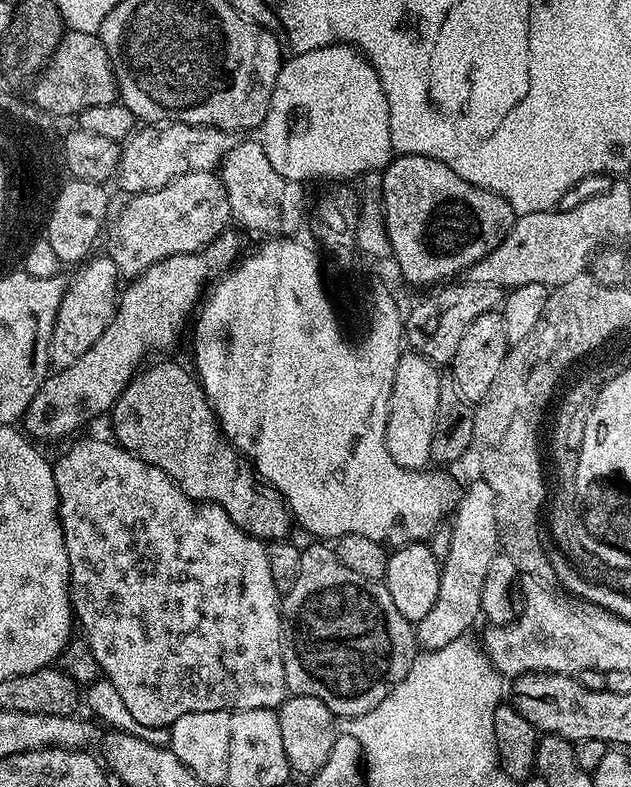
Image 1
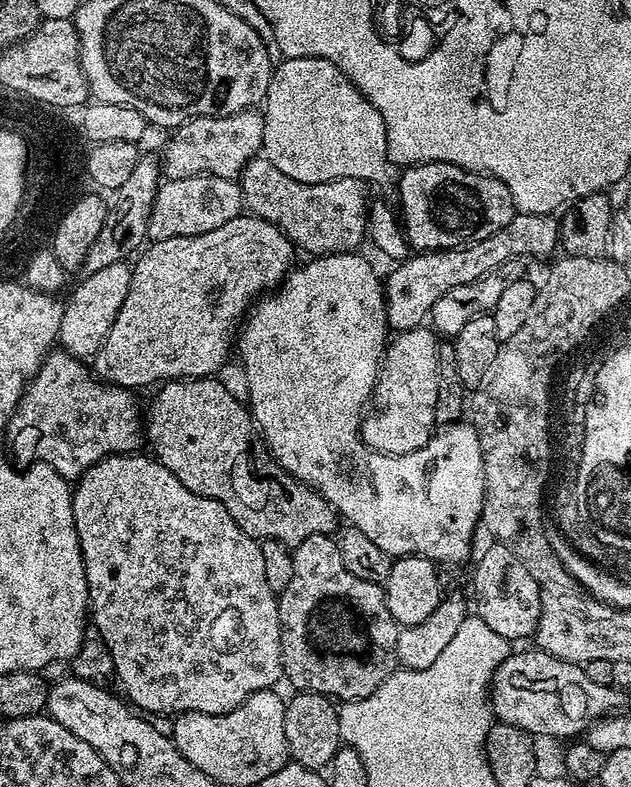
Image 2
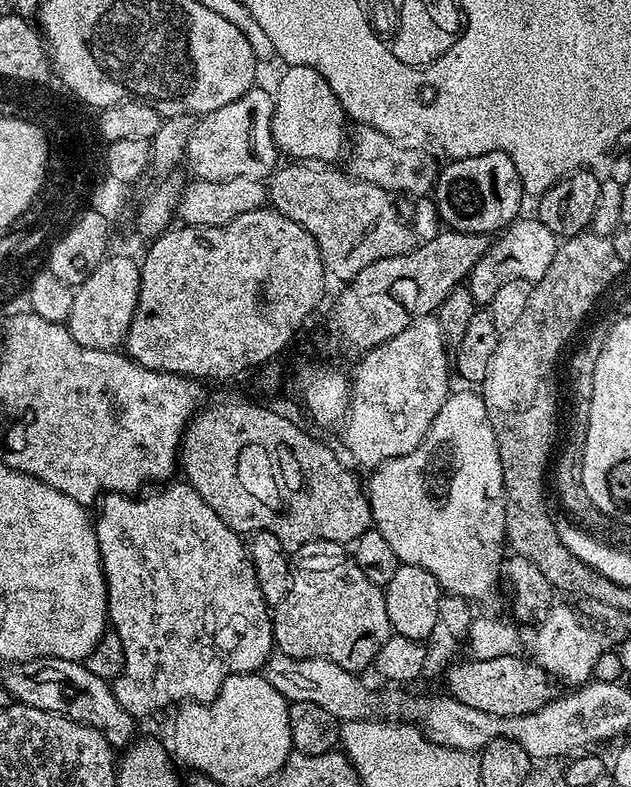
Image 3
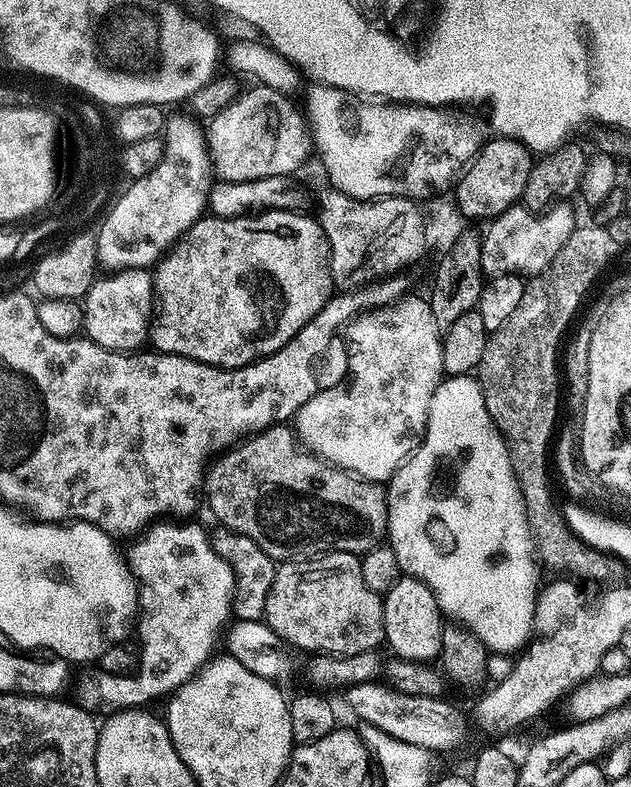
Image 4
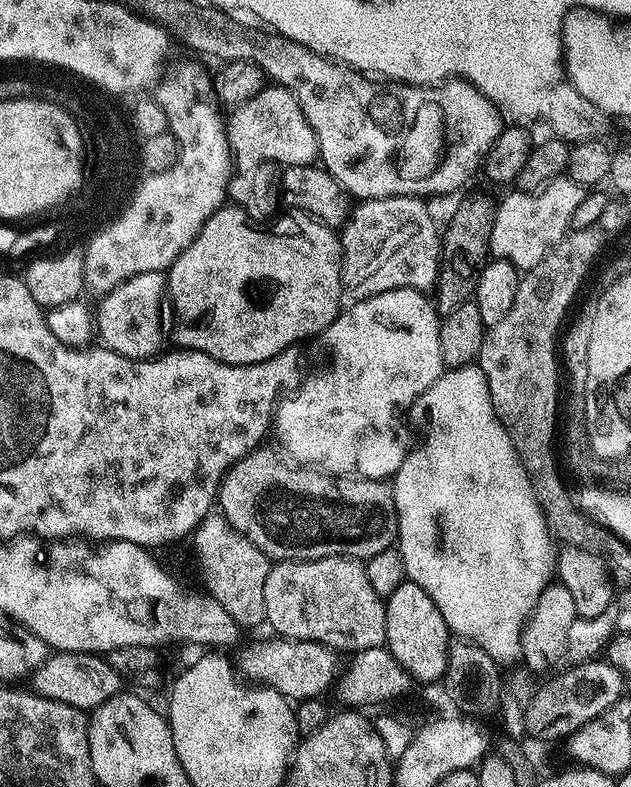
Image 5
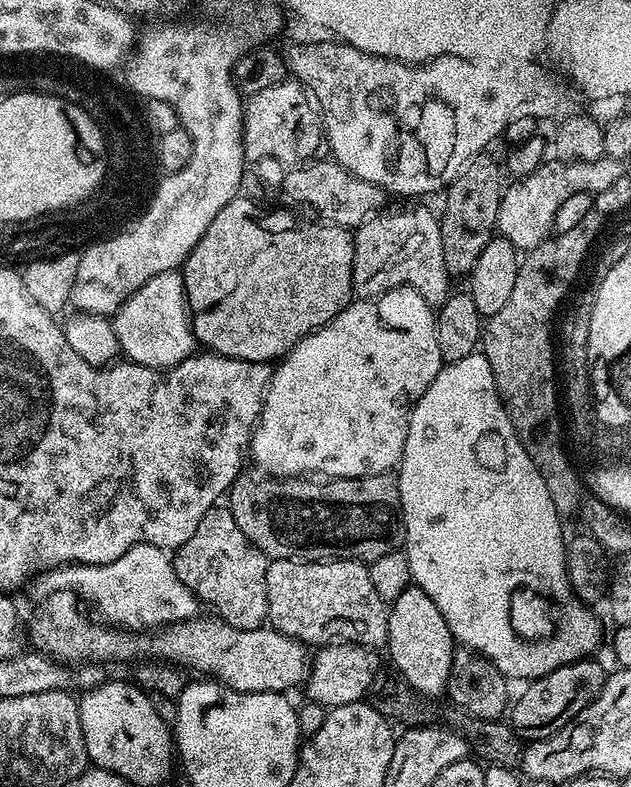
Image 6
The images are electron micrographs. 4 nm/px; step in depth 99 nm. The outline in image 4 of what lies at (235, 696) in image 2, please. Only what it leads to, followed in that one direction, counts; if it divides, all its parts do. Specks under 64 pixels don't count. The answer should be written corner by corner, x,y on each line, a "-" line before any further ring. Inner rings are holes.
152,522
143,529
135,537
137,539
129,546
128,552
126,548
126,559
128,561
128,569
132,571
132,577
136,579
138,585
138,624
144,627
144,633
140,636
140,648
138,647
138,663
134,671
127,676
111,676
105,672
100,672
96,680
96,692
100,695
100,700
104,704
109,704
109,709
123,710
125,708
143,709
148,706
151,700
163,701
165,698
177,692
181,686
197,675
205,667
209,660
213,659
216,648
216,639
220,636
220,631
225,631
226,625
229,623
228,615
231,617
234,612
234,597
236,595
236,576
232,573
231,566
221,558
216,552
213,544
213,537
208,534
207,530
200,524
164,524
168,522

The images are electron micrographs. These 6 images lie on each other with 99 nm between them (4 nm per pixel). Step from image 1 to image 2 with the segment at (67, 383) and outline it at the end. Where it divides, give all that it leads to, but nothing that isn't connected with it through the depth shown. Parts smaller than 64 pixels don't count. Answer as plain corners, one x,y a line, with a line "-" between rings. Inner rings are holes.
251,214
230,218
218,230
210,230
210,234
152,240
135,257
136,264
131,265
130,290
126,290
126,302
122,302
104,345
96,351
95,375
119,388
133,390
170,380
215,377
227,362
228,351
233,351
238,329
254,301
287,277
293,267
292,252
292,241
277,224

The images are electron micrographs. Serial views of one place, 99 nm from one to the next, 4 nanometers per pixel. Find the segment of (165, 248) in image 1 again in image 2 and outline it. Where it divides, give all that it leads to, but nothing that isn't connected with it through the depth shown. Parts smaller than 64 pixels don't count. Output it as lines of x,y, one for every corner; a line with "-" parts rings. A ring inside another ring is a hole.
217,176
165,179
154,198
148,235
152,240
165,240
179,236
210,234
210,230
218,230
218,226
230,222
230,218
239,216
244,211
244,196
240,193
240,185
236,180

